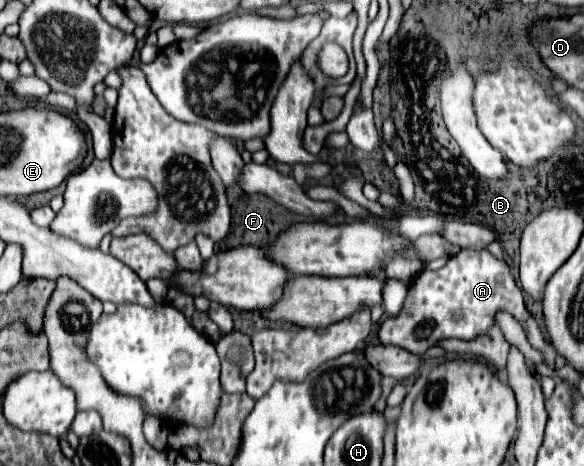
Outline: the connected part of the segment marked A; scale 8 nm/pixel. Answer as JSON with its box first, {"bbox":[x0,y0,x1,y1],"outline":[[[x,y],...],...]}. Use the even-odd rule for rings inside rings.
{"bbox":[377,248,555,370],"outline":[[[463,248],[457,256],[449,258],[449,262],[441,270],[419,272],[419,276],[409,286],[403,310],[393,318],[383,320],[377,336],[381,344],[393,344],[405,348],[411,354],[423,354],[427,348],[445,338],[471,340],[479,334],[485,334],[487,328],[495,324],[497,310],[507,310],[519,322],[527,322],[529,344],[539,350],[545,358],[545,364],[555,370],[555,348],[551,348],[551,344],[545,340],[543,330],[539,330],[537,322],[527,312],[523,294],[515,284],[509,264],[495,258],[487,250]]]}

